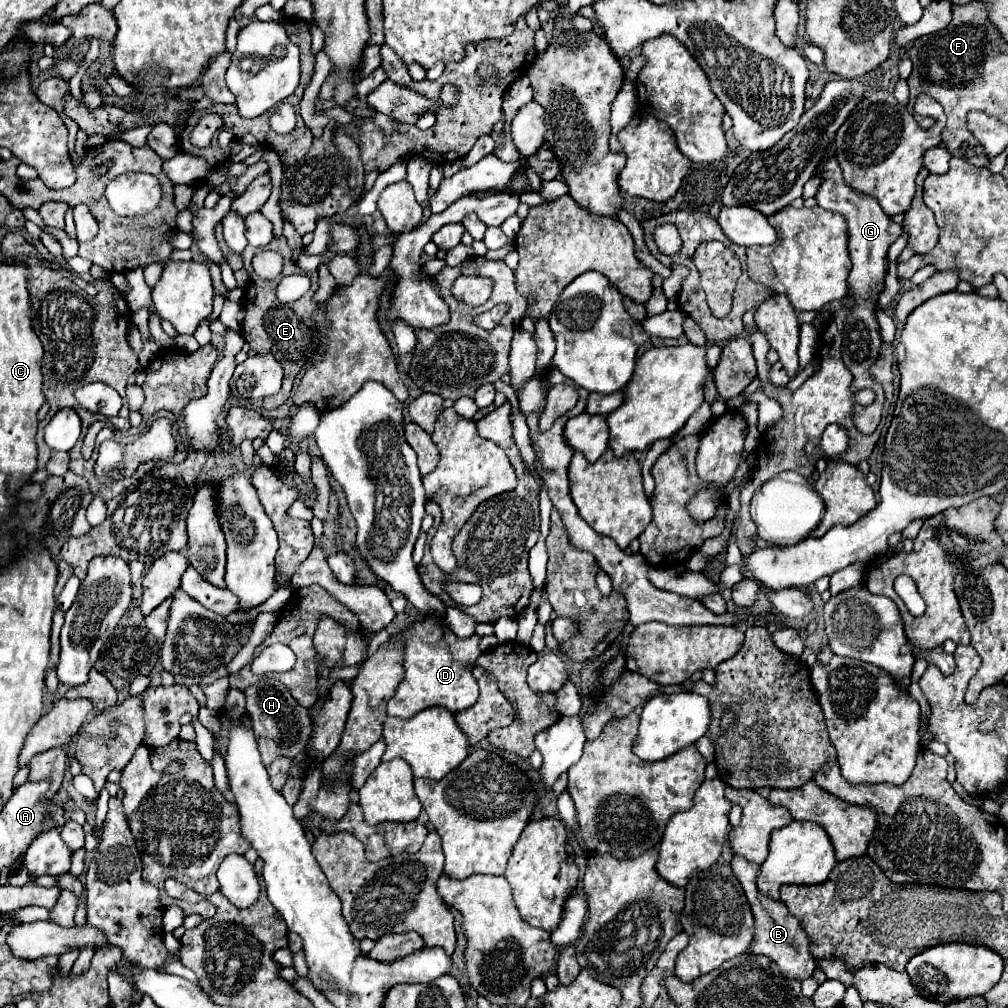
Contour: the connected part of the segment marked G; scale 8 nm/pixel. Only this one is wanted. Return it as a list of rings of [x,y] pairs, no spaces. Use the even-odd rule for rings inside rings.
[[[830,156],[822,164],[820,176],[822,176],[822,184],[814,196],[818,206],[822,206],[824,210],[840,212],[842,216],[846,216],[846,222],[848,222],[848,236],[850,236],[848,250],[850,250],[850,258],[852,258],[852,270],[848,276],[848,284],[850,284],[850,292],[852,292],[850,298],[854,302],[854,306],[852,306],[854,310],[852,310],[852,316],[848,316],[844,322],[842,360],[844,360],[846,368],[854,374],[856,388],[872,388],[876,392],[876,400],[870,406],[854,408],[854,414],[852,414],[852,420],[860,428],[860,432],[872,434],[880,422],[882,406],[884,406],[884,388],[870,376],[870,366],[876,362],[878,350],[880,350],[880,326],[874,318],[874,308],[878,302],[878,294],[884,288],[886,252],[888,252],[890,244],[896,242],[896,238],[902,234],[902,226],[884,214],[884,210],[880,208],[880,204],[874,196],[856,192],[854,188],[848,188],[844,184],[840,164],[834,156]],[[840,188],[842,188],[842,192],[840,192]]]

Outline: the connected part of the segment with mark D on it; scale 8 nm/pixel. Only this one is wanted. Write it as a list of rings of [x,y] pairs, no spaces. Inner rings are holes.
[[[420,612],[412,624],[402,628],[388,640],[390,644],[402,648],[404,680],[398,684],[394,696],[388,700],[386,714],[408,720],[420,710],[432,706],[444,706],[454,714],[464,708],[470,708],[480,696],[480,688],[476,684],[476,678],[472,676],[472,664],[482,654],[478,646],[480,640],[482,636],[478,634],[460,640],[450,632],[450,628],[440,616]]]

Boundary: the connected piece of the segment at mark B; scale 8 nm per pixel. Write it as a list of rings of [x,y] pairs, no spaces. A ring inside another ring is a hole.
[[[734,856],[730,866],[732,866],[736,878],[740,880],[740,884],[746,892],[746,898],[752,906],[752,914],[754,914],[754,920],[756,920],[756,934],[754,934],[754,940],[750,944],[750,952],[764,954],[764,956],[772,958],[778,964],[778,968],[782,970],[782,974],[788,976],[788,978],[804,980],[804,978],[812,976],[812,972],[816,968],[816,960],[810,954],[808,934],[802,930],[802,924],[796,922],[796,918],[792,914],[788,914],[788,908],[782,902],[772,900],[766,894],[760,894],[760,890],[756,888],[756,878],[758,878],[760,866],[748,862],[742,856]]]

